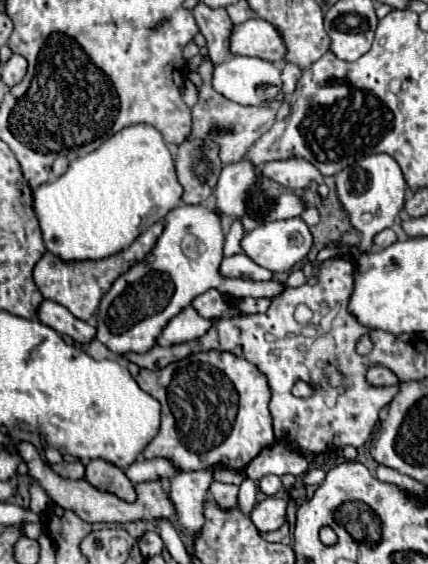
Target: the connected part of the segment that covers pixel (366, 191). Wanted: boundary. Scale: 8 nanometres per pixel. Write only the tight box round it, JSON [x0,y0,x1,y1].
[336,154,406,252]

